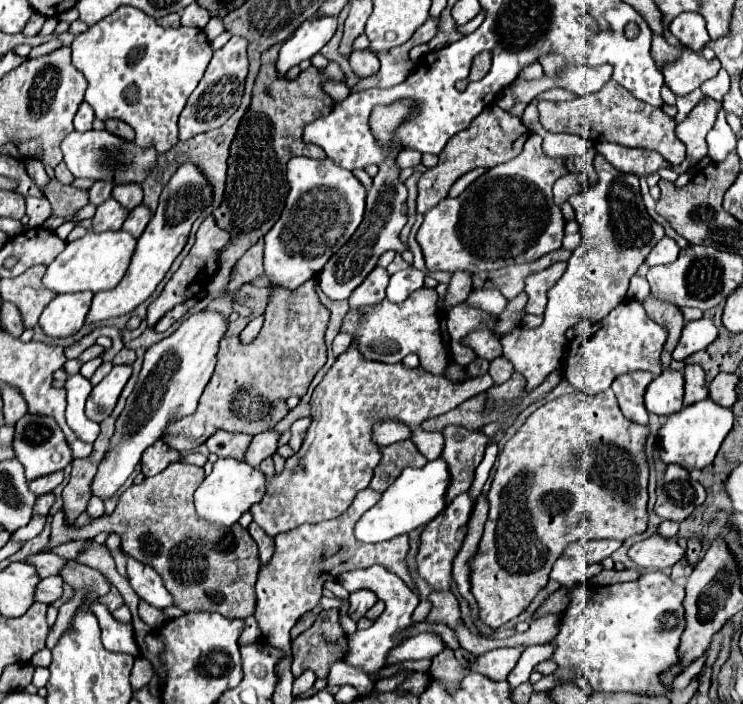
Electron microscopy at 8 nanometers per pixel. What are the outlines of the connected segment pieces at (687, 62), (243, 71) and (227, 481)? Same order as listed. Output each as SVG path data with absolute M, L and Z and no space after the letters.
M686 48L676 62L662 68L662 74L664 74L664 84L670 86L674 94L684 96L696 90L704 80L716 76L718 70L720 62L716 58L706 60L700 52Z
M240 36L230 38L220 50L214 52L208 70L196 90L190 94L186 108L180 114L178 126L180 126L180 140L188 140L196 134L208 132L212 128L222 126L240 106L240 96L244 92L244 78L248 74L248 56L246 56L248 42Z
M218 458L214 462L214 470L204 478L204 482L194 492L194 506L200 518L212 524L232 526L234 522L238 522L242 512L246 512L252 504L262 500L264 490L266 490L266 476L258 468L252 468L240 460Z

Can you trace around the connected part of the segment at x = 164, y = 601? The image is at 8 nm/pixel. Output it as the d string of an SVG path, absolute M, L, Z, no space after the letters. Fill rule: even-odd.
M128 558L126 568L128 568L128 580L130 580L134 592L142 600L146 600L148 604L152 604L160 610L166 606L172 606L172 596L164 588L162 578L154 572L154 568L150 568L138 560L132 560L132 558Z

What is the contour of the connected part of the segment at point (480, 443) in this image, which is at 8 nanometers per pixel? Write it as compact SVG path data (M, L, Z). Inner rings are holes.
M446 426L442 460L446 460L448 470L452 472L452 484L448 484L448 500L452 502L460 492L468 490L474 480L474 470L484 458L486 444L490 438L482 432L470 432L466 428Z

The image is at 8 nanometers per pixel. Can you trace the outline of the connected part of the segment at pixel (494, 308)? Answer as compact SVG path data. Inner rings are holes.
M488 288L488 290L472 290L472 294L468 296L470 304L480 306L482 310L500 316L506 310L506 298L496 290L496 288Z

